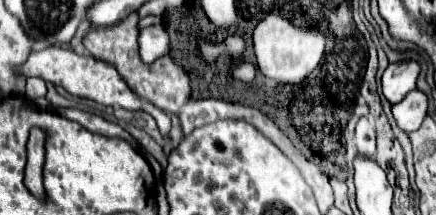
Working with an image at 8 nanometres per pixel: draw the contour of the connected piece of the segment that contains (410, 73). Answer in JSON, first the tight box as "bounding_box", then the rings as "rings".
{"bounding_box":[382,62,420,104],"rings":[[[416,62],[390,64],[382,76],[382,94],[390,104],[400,102],[408,92],[416,88],[420,66]]]}

